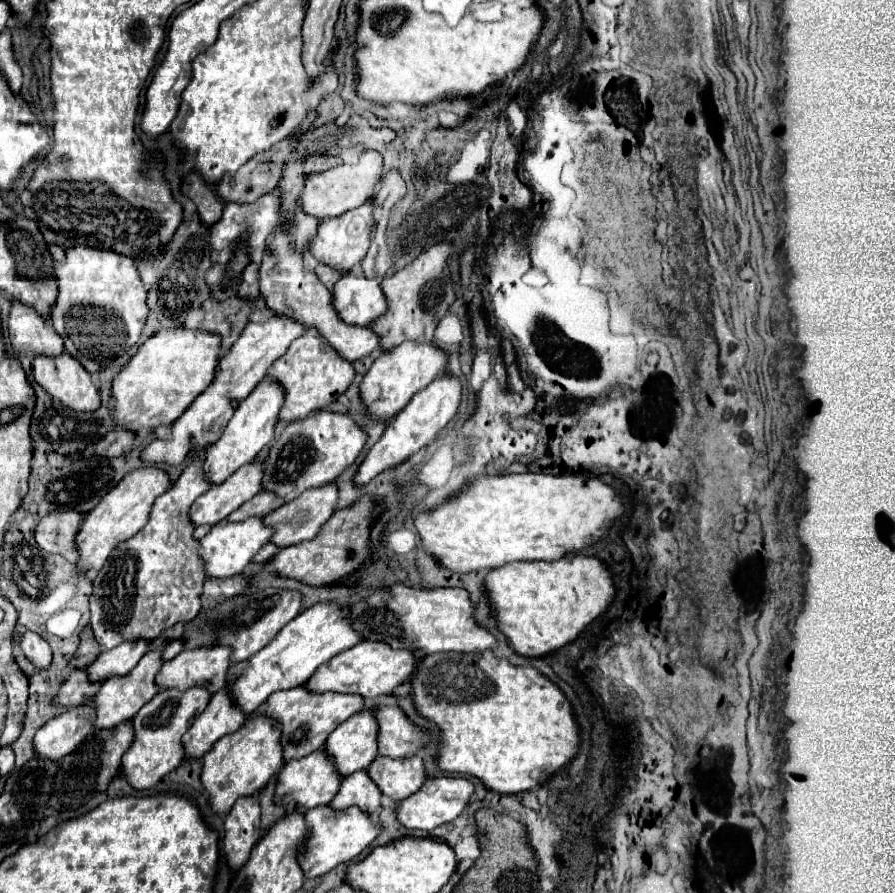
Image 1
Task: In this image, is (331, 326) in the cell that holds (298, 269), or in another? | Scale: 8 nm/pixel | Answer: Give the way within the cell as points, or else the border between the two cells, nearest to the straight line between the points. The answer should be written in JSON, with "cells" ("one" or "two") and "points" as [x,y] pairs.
{"cells":"one","points":[[290,300],[302,306]]}

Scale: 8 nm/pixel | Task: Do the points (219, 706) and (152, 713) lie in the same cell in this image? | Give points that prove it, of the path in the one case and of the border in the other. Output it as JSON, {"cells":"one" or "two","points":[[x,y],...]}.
{"cells":"two","points":[[186,759],[186,752],[184,751],[182,741],[183,736],[186,735],[193,720],[205,710],[212,695]]}

